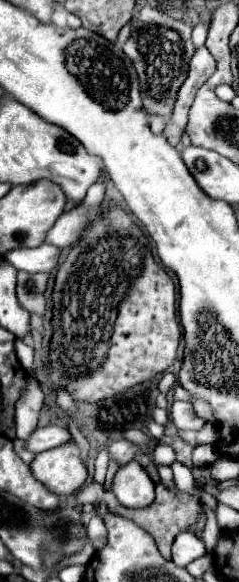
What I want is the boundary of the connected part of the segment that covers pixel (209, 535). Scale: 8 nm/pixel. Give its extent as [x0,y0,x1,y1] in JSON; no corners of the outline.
[202,504,222,552]

